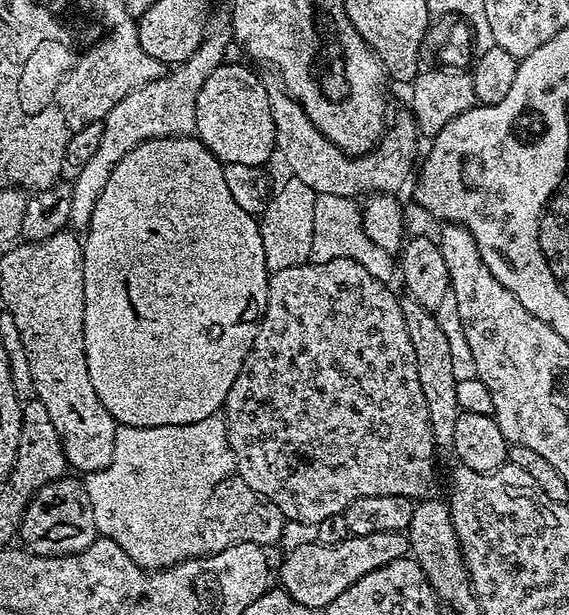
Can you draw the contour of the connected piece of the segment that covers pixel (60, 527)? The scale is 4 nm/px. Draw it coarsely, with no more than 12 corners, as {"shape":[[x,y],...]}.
{"shape":[[84,479],[28,502],[18,536],[34,555],[82,553],[98,537]]}

